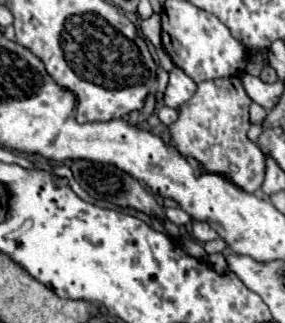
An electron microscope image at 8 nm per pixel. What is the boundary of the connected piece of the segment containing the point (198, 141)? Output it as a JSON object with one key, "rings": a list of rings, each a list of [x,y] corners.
{"rings":[[[238,76],[200,82],[196,94],[178,108],[178,120],[170,126],[172,142],[184,158],[194,158],[204,172],[222,174],[244,192],[256,192],[264,182],[264,154],[246,138],[250,128],[250,108],[242,80]]]}

